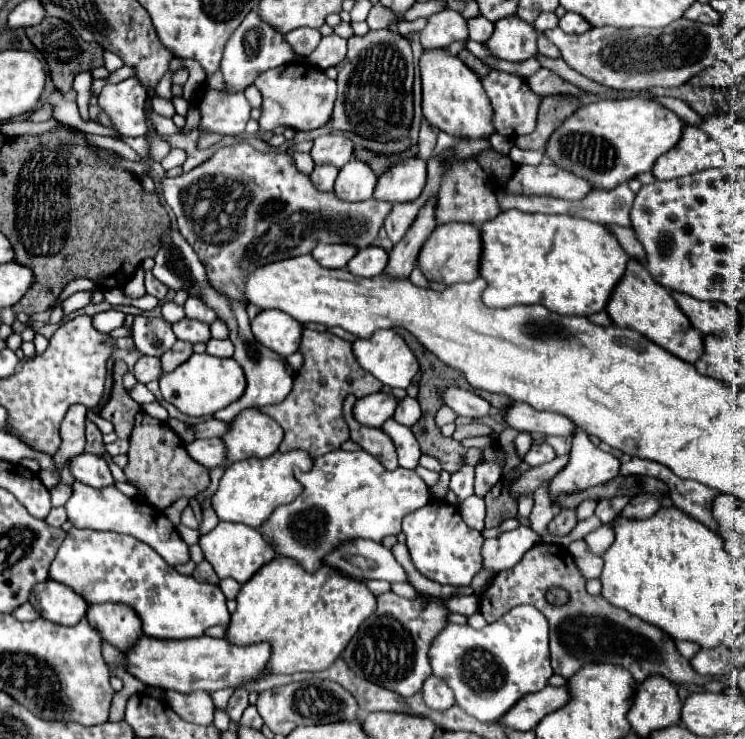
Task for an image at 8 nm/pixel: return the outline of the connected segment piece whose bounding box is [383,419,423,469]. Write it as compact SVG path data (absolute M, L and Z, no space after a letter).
M389 419L383 425L383 431L393 439L395 447L397 447L397 455L399 455L399 465L405 469L415 469L419 465L419 457L423 455L419 449L419 443L415 439L415 435L411 433L409 427L399 425L395 419Z

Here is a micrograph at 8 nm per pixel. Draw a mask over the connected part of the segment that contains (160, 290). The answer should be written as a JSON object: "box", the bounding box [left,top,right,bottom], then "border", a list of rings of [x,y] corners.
{"box":[145,270,168,300],"border":[[[151,270],[145,273],[145,288],[147,294],[156,297],[158,300],[162,300],[168,292],[167,287],[153,277]]]}

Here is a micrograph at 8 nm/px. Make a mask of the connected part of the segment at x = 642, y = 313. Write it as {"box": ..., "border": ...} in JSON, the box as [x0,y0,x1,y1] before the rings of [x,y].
{"box":[605,257,703,363],"border":[[[629,257],[625,275],[621,277],[619,285],[615,285],[615,289],[611,293],[611,301],[607,301],[605,311],[617,327],[627,327],[627,329],[639,331],[641,335],[645,335],[647,339],[651,339],[653,343],[661,345],[671,355],[675,355],[687,363],[695,363],[703,355],[701,333],[689,323],[687,315],[679,309],[679,305],[671,297],[671,293],[667,289],[663,289],[661,285],[655,285],[655,279],[647,271],[647,267],[633,257]]]}

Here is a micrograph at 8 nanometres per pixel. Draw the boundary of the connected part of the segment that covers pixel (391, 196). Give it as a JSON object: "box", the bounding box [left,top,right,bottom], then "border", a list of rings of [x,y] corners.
{"box":[375,157,427,203],"border":[[[419,157],[403,159],[389,167],[377,181],[375,199],[391,203],[415,201],[427,181],[427,163]]]}

